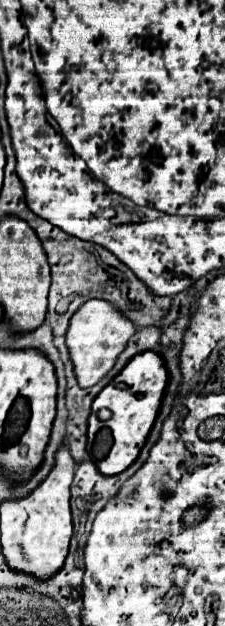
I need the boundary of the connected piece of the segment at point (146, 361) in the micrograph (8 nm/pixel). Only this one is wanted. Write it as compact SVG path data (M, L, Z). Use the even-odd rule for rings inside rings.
M142 352L136 354L128 362L128 366L104 390L98 392L92 404L92 414L88 418L86 450L100 474L116 476L124 472L138 458L148 438L148 432L156 420L156 414L160 410L166 384L168 384L168 372L164 368L164 360L156 352ZM100 408L108 408L112 412L112 418L100 422L96 418L96 412ZM110 436L112 436L112 444L110 444Z

